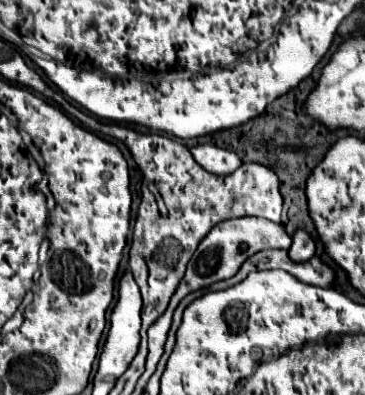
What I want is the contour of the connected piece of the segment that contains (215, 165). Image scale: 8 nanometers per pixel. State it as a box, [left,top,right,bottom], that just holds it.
[190,145,242,175]

